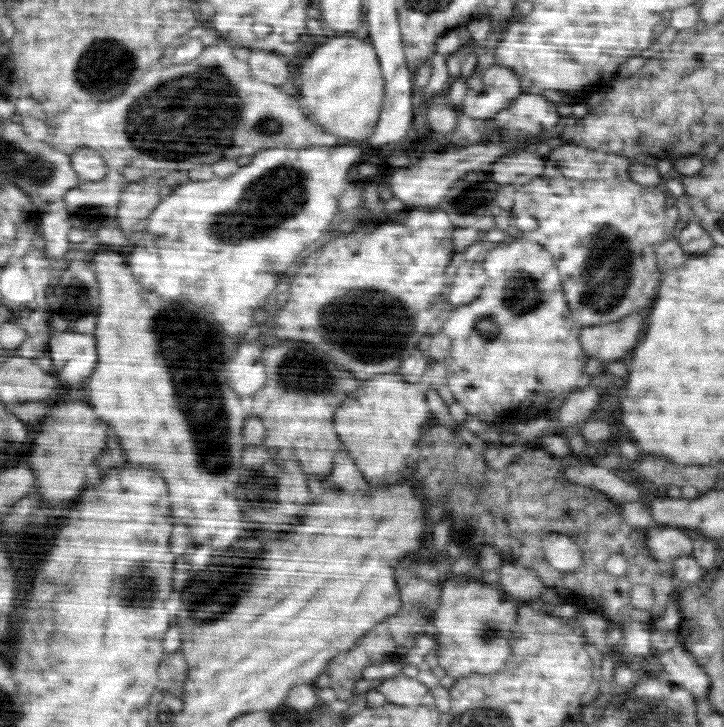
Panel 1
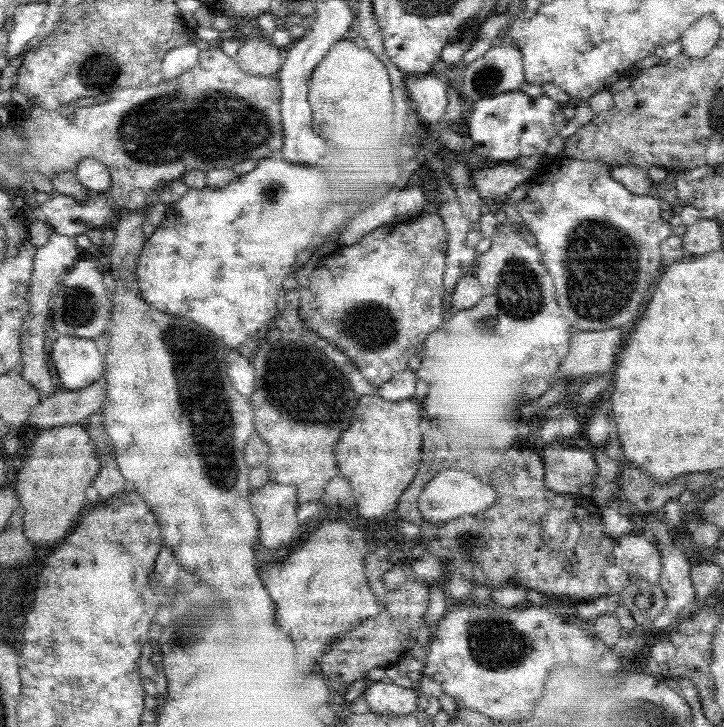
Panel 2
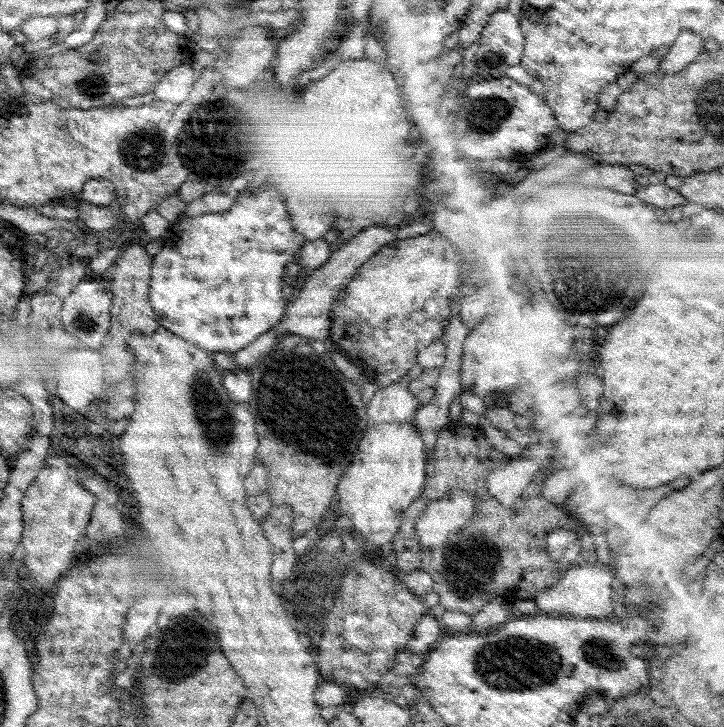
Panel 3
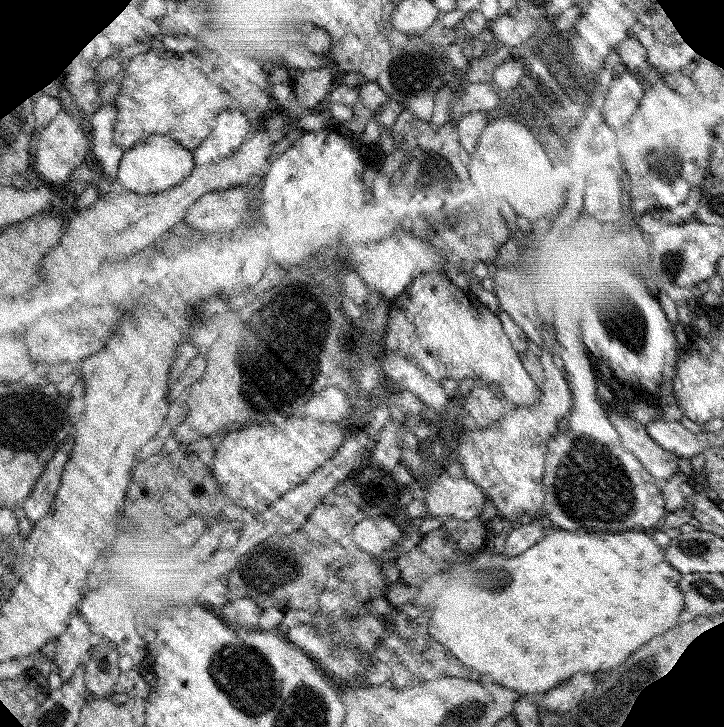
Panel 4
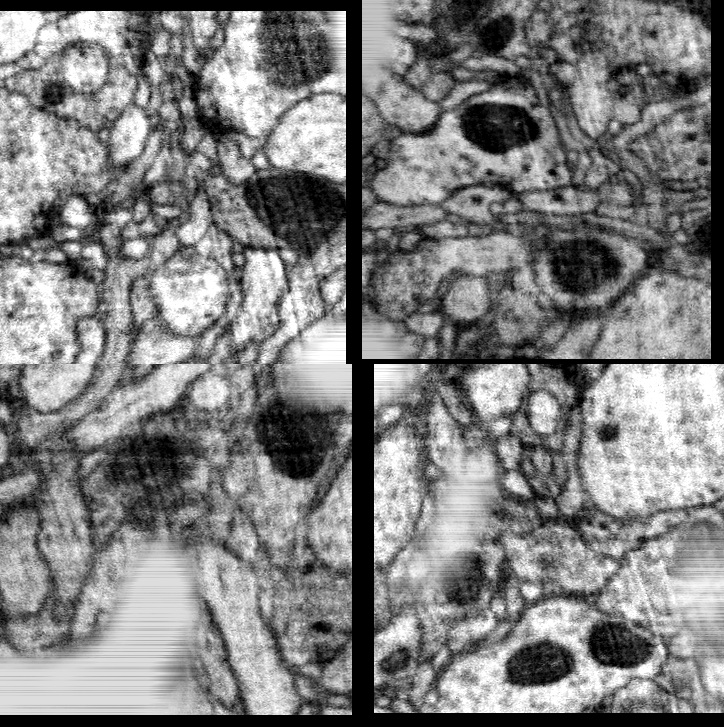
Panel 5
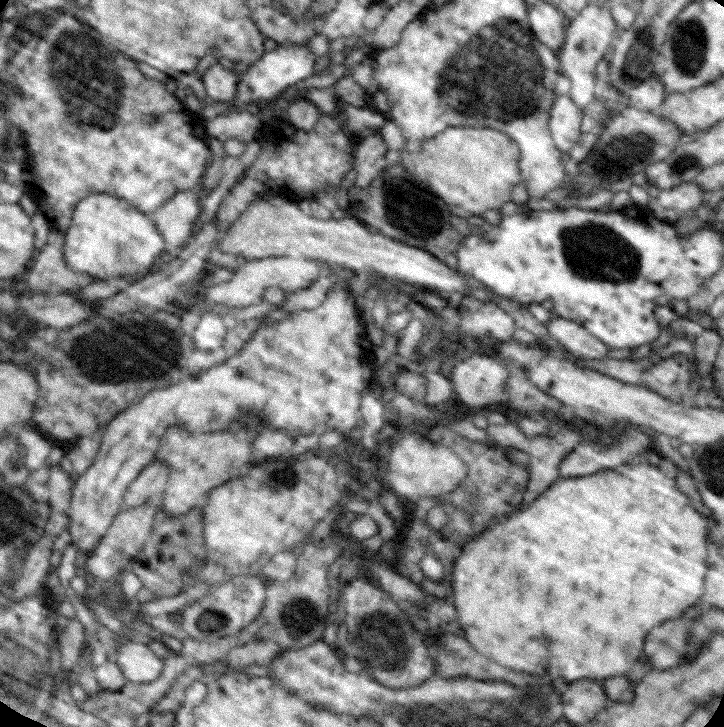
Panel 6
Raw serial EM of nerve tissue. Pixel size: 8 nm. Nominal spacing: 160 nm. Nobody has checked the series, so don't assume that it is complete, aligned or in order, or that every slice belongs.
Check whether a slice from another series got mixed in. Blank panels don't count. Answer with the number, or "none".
none

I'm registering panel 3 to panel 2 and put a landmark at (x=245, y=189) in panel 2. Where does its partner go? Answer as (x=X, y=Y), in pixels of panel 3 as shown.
(x=248, y=196)

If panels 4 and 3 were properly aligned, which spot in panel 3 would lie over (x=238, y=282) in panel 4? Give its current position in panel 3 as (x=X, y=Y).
(x=223, y=420)

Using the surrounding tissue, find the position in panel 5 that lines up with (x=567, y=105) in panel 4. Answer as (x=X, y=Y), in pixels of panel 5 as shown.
(x=297, y=41)

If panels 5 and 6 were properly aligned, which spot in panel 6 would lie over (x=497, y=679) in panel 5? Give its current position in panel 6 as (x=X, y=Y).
(x=275, y=700)

